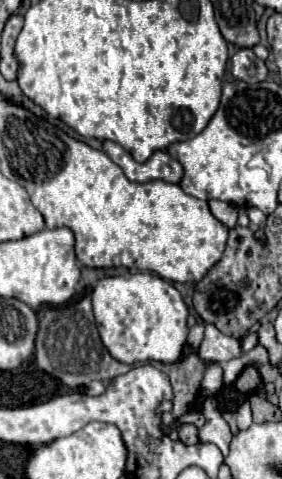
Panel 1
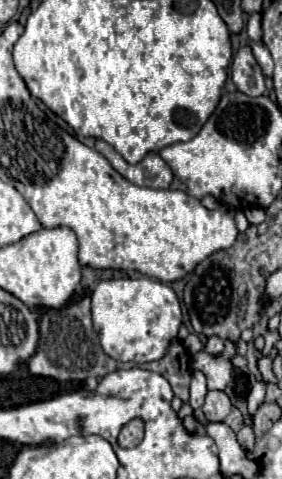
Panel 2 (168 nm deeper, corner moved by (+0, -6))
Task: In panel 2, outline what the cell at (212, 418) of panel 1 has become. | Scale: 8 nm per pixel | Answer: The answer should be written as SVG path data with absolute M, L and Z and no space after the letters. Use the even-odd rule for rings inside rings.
M208 391L202 411L210 421L222 421L232 409L232 403L224 391Z

